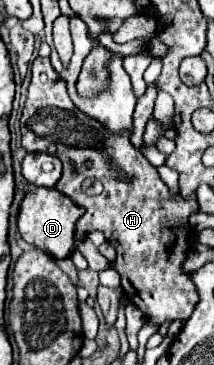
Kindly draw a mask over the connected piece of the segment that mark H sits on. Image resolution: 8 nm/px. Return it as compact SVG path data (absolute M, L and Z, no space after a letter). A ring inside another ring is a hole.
M38 56L32 64L32 80L20 118L20 130L22 146L28 152L48 152L60 158L64 166L64 186L58 186L58 190L86 210L76 222L76 240L84 240L90 230L100 230L106 236L116 250L116 270L122 278L124 296L156 326L164 320L190 318L198 294L190 276L180 270L180 264L184 262L184 252L190 248L192 232L190 228L182 230L180 222L186 222L188 216L198 210L196 196L188 200L180 196L172 198L158 170L130 144L128 134L108 136L96 120L76 110L68 98L66 84L60 82L48 58ZM70 162L76 164L74 176L70 174ZM86 182L100 182L102 192L96 196L86 194ZM164 220L168 226L162 226ZM178 244L180 260L168 262L170 250Z

